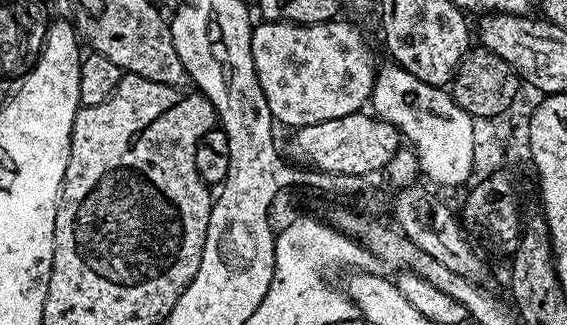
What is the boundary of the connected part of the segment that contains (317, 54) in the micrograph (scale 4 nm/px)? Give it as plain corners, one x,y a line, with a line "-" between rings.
332,20
330,22
318,22
312,26
299,26
295,22
269,22
260,21
252,29
251,47
253,48
253,64
257,68
257,80
261,84
261,92
265,94
265,100
269,104
269,112
272,119
276,123
291,126
290,128
298,128
308,126
309,124
321,124
321,120
337,120
337,116
349,116
350,114
358,114
368,105
371,90
375,87
375,75
377,73
377,61
371,55
371,50
367,47
367,42
363,39
363,34
355,26
350,26
347,22
339,22
340,20

